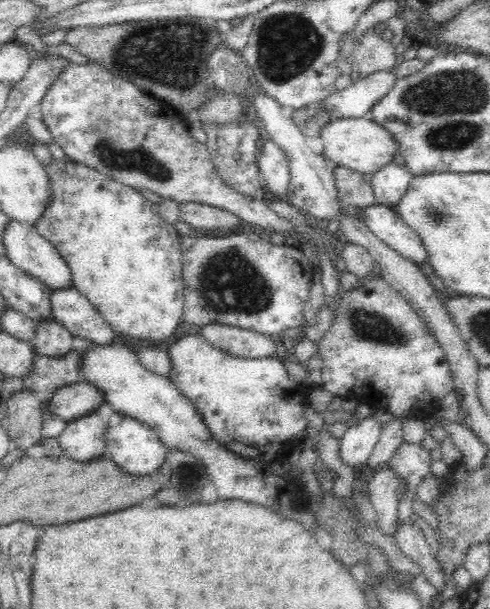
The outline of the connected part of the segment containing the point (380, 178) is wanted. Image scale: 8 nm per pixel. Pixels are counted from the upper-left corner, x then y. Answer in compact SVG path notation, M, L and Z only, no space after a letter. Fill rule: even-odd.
M389 163L387 166L382 166L380 170L372 173L368 182L372 187L375 203L394 206L400 202L414 177L415 175L405 165L397 166Z

